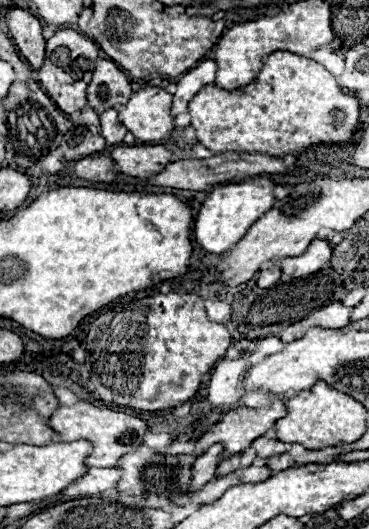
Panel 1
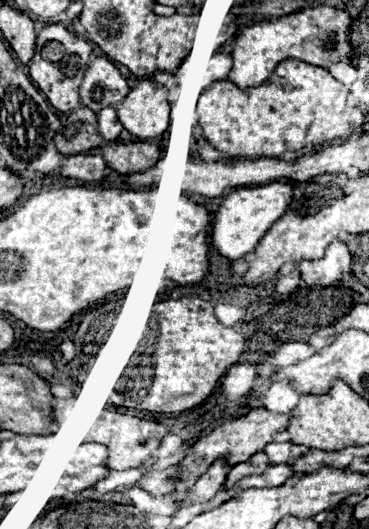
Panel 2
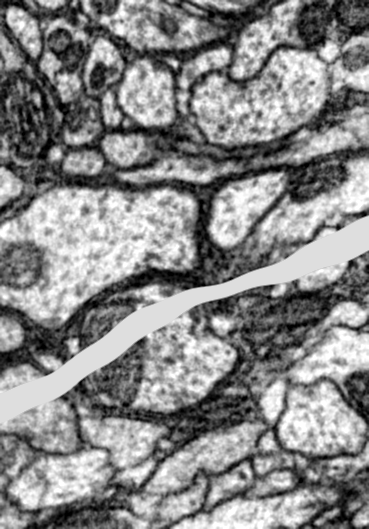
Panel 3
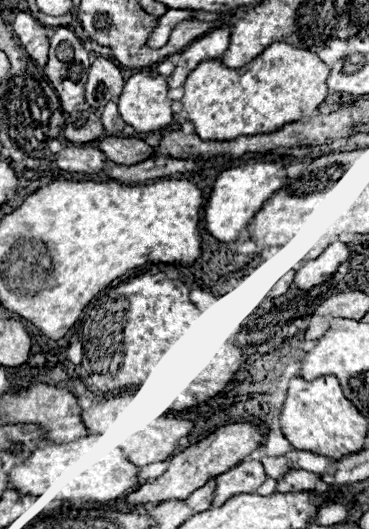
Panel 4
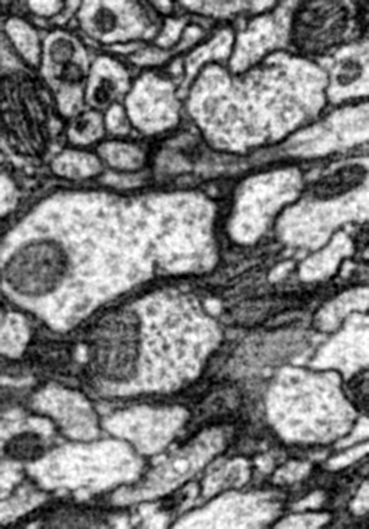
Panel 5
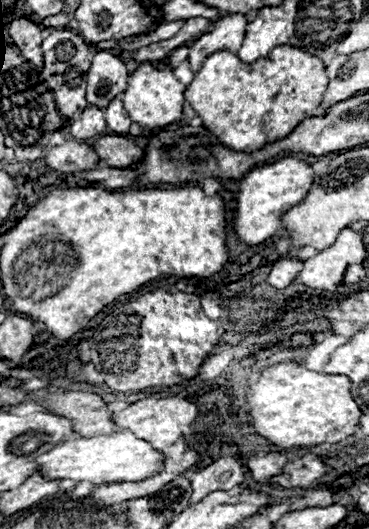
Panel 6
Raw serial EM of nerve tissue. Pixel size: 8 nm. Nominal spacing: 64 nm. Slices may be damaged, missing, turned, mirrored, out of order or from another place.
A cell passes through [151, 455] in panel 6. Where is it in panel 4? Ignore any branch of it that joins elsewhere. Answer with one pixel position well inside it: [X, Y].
[96, 472]

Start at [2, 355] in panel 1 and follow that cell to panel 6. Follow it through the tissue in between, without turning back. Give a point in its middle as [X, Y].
[17, 331]

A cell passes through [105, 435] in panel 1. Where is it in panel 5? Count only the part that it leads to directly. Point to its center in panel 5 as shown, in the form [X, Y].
[149, 428]

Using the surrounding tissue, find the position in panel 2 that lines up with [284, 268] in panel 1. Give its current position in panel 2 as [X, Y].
[300, 274]

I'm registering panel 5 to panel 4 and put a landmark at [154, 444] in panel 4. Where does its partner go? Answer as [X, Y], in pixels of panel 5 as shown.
[146, 438]

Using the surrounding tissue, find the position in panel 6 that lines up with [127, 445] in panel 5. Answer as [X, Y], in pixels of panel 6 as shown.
[129, 439]

